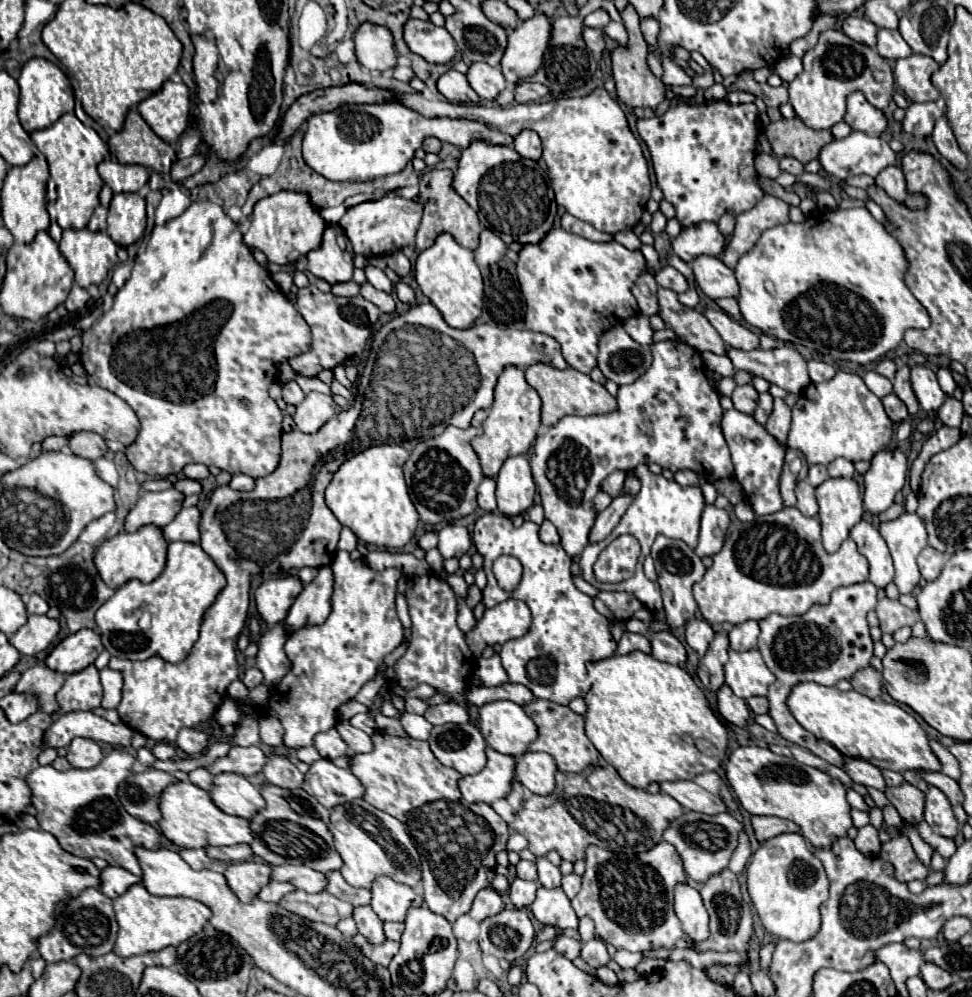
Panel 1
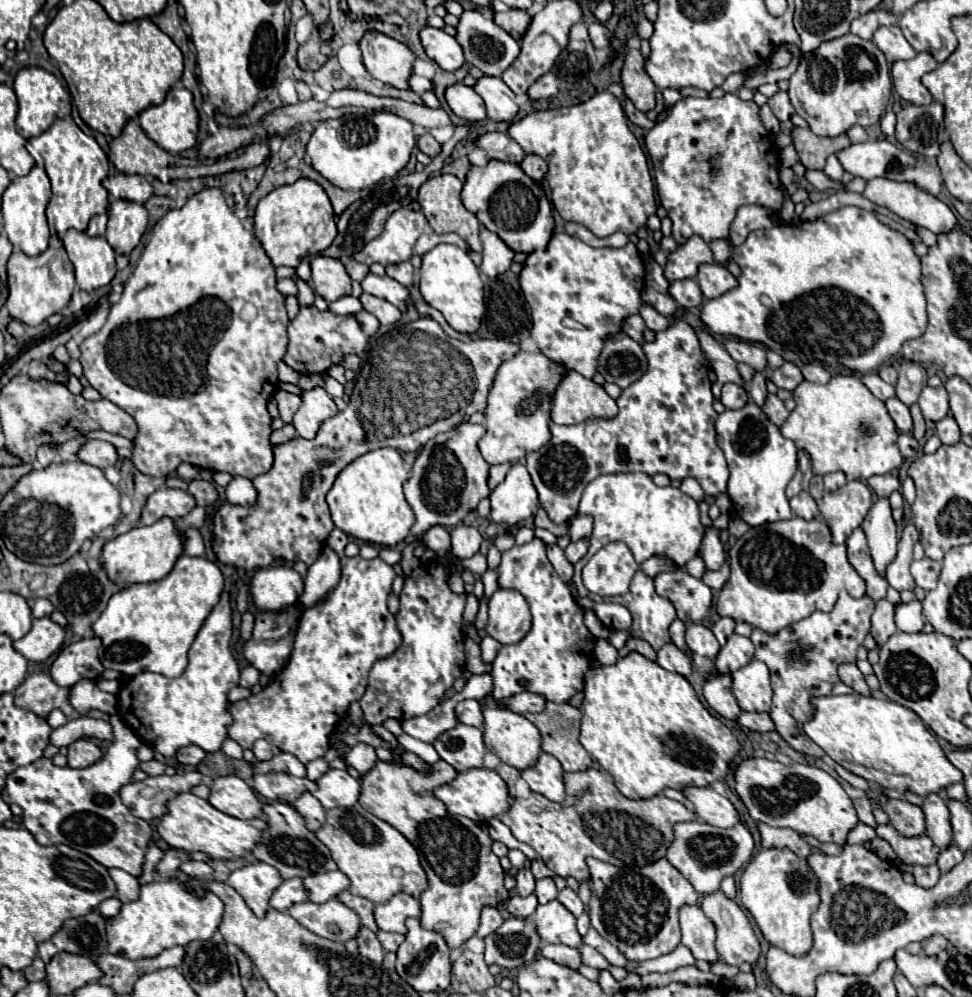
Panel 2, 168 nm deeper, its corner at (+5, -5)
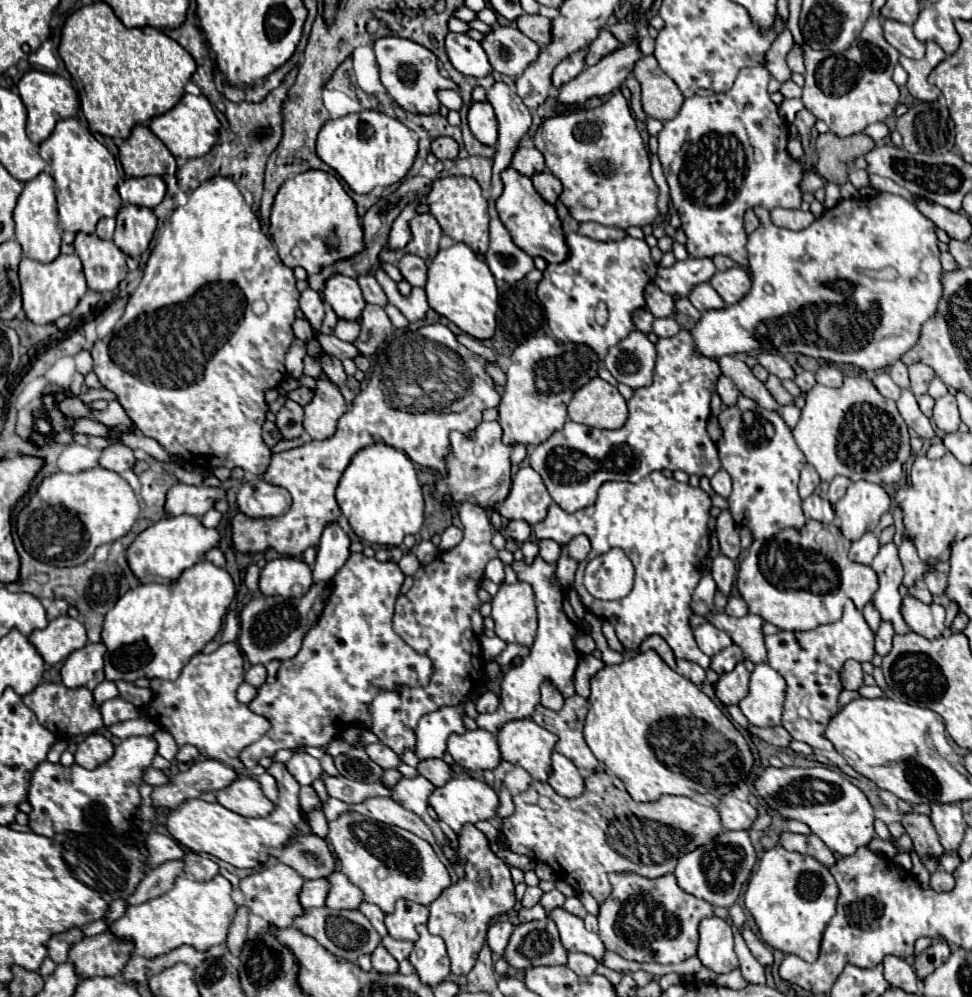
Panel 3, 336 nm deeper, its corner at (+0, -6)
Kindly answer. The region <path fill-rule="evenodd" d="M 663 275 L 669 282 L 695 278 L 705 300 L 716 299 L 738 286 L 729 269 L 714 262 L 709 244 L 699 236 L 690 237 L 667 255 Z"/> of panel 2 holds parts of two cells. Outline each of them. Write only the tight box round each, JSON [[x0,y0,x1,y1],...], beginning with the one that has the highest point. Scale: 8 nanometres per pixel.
[[663,236,714,282],[695,262,738,300]]

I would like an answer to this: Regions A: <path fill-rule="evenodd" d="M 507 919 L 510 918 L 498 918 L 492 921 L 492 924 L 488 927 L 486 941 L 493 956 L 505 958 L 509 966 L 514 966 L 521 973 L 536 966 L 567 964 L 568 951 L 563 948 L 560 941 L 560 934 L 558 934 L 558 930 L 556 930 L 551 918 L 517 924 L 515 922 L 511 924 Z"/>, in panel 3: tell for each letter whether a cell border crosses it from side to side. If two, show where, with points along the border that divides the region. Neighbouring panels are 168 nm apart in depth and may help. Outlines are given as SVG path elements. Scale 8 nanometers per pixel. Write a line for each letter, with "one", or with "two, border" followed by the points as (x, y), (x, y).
A: two, border (515, 924), (507, 939), (501, 954), (502, 956)

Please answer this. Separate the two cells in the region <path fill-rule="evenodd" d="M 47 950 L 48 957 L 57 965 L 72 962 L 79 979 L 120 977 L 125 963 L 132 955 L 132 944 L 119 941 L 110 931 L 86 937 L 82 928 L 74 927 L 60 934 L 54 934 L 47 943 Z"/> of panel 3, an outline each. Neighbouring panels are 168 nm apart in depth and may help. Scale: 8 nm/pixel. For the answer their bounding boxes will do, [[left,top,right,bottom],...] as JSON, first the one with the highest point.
[[47,928,86,964],[68,931,132,977]]

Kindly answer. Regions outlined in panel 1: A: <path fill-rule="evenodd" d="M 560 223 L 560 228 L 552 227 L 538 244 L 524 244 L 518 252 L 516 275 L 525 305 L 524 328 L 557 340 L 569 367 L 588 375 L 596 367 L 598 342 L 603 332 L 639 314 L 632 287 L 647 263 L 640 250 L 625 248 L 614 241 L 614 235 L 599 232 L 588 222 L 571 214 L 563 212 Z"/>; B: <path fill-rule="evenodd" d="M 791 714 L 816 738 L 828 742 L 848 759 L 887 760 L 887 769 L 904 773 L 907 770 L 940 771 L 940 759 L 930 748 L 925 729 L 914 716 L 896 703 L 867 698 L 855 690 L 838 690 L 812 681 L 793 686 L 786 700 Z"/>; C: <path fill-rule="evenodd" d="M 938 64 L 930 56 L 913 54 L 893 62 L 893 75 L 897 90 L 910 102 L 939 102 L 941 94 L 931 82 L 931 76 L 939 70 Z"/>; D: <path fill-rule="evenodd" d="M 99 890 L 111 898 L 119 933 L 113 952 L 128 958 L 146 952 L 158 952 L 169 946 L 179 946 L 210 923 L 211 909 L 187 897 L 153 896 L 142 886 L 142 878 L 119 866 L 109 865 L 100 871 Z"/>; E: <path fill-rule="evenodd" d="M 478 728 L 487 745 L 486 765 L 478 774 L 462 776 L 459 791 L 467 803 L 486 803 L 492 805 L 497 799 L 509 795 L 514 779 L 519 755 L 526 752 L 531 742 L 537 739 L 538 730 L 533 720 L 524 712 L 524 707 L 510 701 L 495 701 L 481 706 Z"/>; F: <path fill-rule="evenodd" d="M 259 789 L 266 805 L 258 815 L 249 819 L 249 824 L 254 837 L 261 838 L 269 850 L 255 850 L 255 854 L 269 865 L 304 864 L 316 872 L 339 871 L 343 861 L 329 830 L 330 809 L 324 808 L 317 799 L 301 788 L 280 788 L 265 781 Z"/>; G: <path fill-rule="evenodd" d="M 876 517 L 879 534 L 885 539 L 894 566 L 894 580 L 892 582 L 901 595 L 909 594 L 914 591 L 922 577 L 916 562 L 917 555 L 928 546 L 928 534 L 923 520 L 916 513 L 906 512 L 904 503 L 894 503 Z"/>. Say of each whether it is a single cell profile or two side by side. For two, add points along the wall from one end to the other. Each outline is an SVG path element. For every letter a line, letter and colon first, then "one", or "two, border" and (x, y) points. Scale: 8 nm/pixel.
A: two, border (560, 227), (591, 241), (613, 241)
B: one
C: one
D: two, border (141, 883), (133, 883), (121, 895), (111, 900)
E: two, border (487, 746), (502, 753), (517, 757)
F: one
G: two, border (905, 511), (894, 519), (877, 521)

